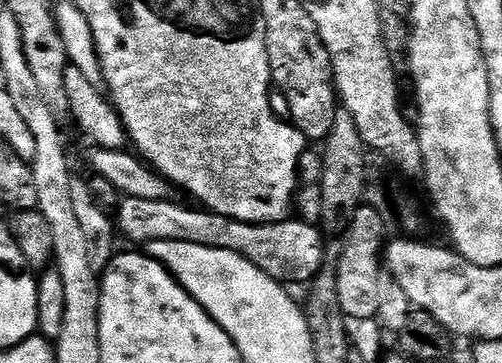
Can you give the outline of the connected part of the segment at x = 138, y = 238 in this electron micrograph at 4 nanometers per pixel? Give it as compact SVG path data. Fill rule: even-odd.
M123 197L116 211L117 233L139 244L172 240L184 244L200 244L204 248L231 250L256 264L260 272L283 284L313 282L326 259L328 242L315 223L303 222L294 216L287 217L285 222L241 222L215 214L207 208L192 210L170 201L163 198L136 200Z

